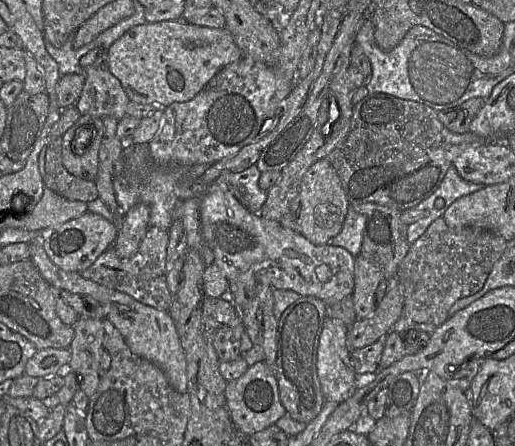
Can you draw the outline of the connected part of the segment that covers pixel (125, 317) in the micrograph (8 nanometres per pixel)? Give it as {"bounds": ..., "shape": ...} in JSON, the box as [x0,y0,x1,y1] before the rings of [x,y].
{"bounds":[30,240,187,393],"shape":[[[41,240],[30,243],[30,260],[41,276],[59,290],[90,296],[105,310],[106,318],[119,330],[131,351],[156,364],[165,373],[170,385],[179,393],[187,392],[186,356],[169,311],[145,305],[130,295],[86,279],[79,272],[65,271],[47,256]]]}

